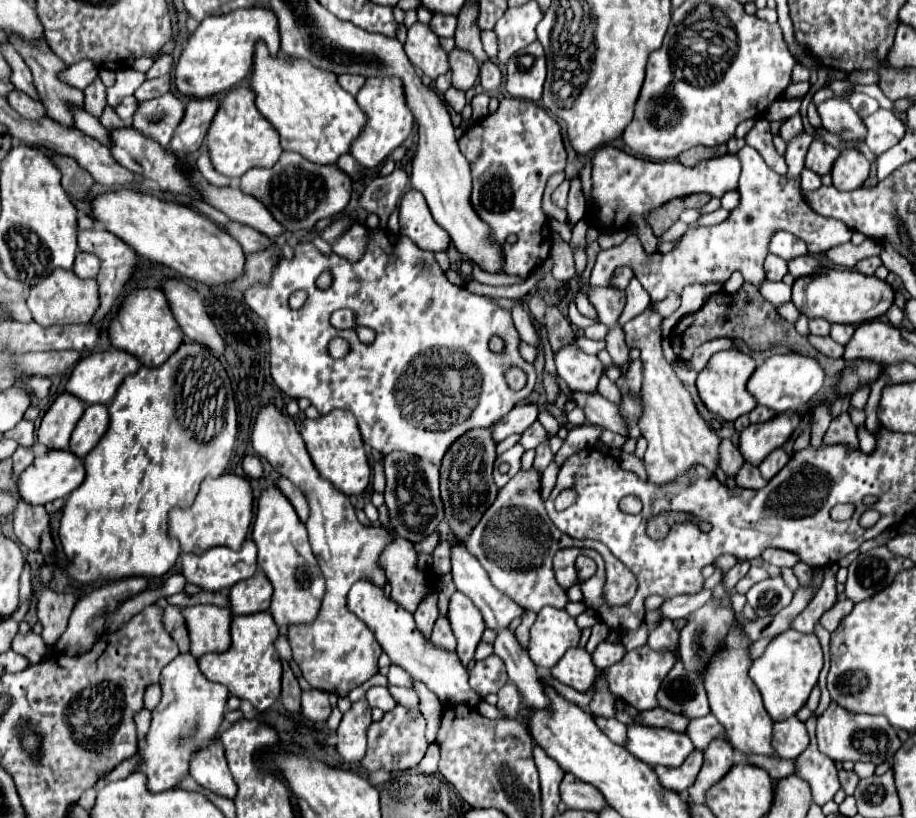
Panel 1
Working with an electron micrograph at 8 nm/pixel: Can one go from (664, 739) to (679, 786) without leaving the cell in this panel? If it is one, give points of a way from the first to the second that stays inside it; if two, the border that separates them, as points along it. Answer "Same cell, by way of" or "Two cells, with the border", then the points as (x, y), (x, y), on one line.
Two cells, with the border (654, 767), (659, 765), (669, 767), (681, 766), (684, 763), (684, 760), (688, 758), (688, 756), (695, 749)

